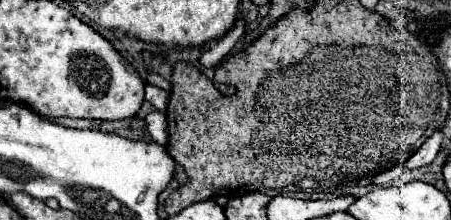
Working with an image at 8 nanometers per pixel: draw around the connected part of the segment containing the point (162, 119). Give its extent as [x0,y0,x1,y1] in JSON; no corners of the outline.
[145,110,168,146]

